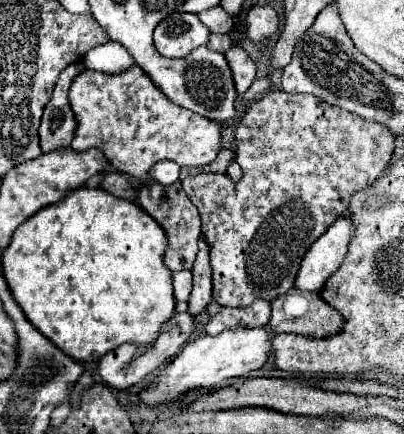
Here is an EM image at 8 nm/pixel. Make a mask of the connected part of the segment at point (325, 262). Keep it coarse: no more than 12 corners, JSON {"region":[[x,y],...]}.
{"region":[[338,218],[304,256],[296,288],[320,290],[342,266],[356,226]]}

